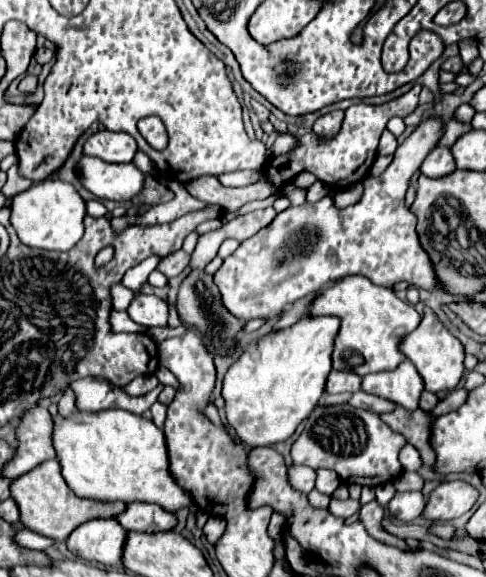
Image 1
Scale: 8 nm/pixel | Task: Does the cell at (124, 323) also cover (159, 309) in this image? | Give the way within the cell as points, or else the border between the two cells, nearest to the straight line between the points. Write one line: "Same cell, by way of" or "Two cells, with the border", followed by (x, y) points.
Two cells, with the border (127, 311), (129, 313), (129, 316), (135, 322), (137, 322), (138, 325), (144, 326), (147, 330)

